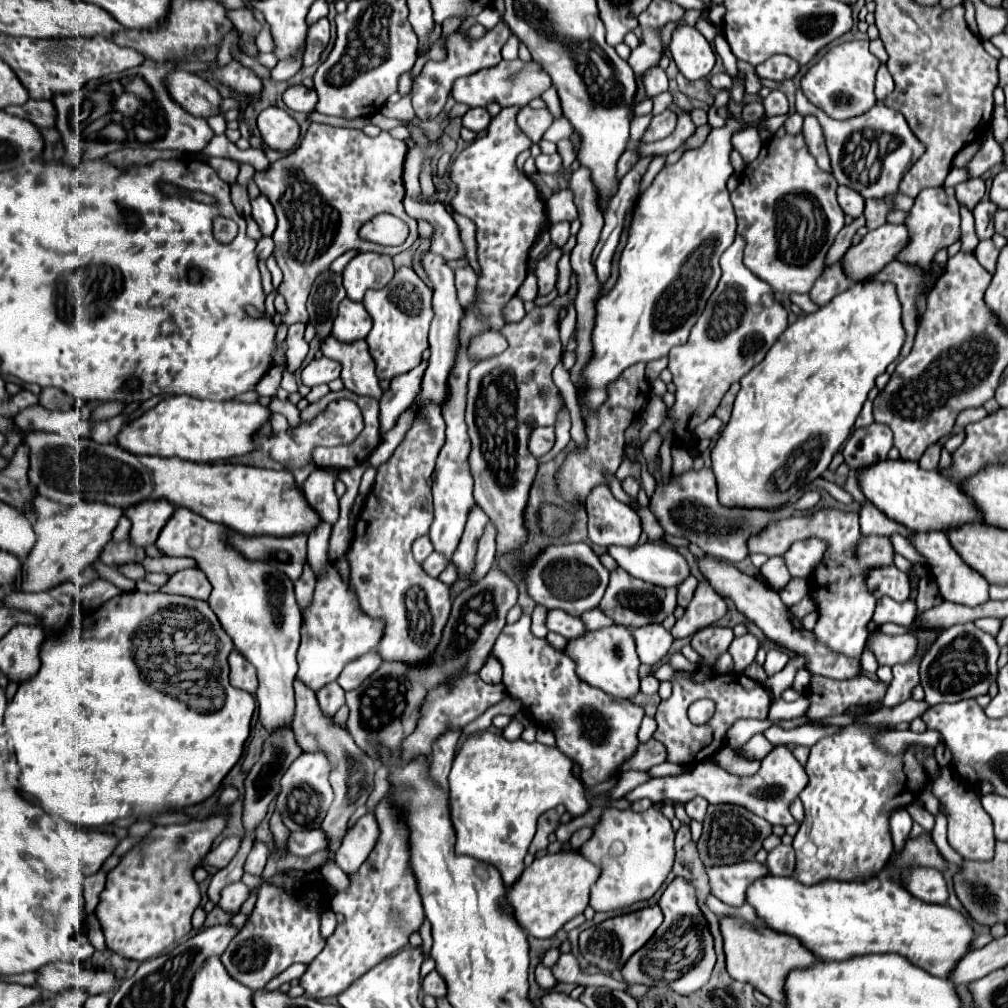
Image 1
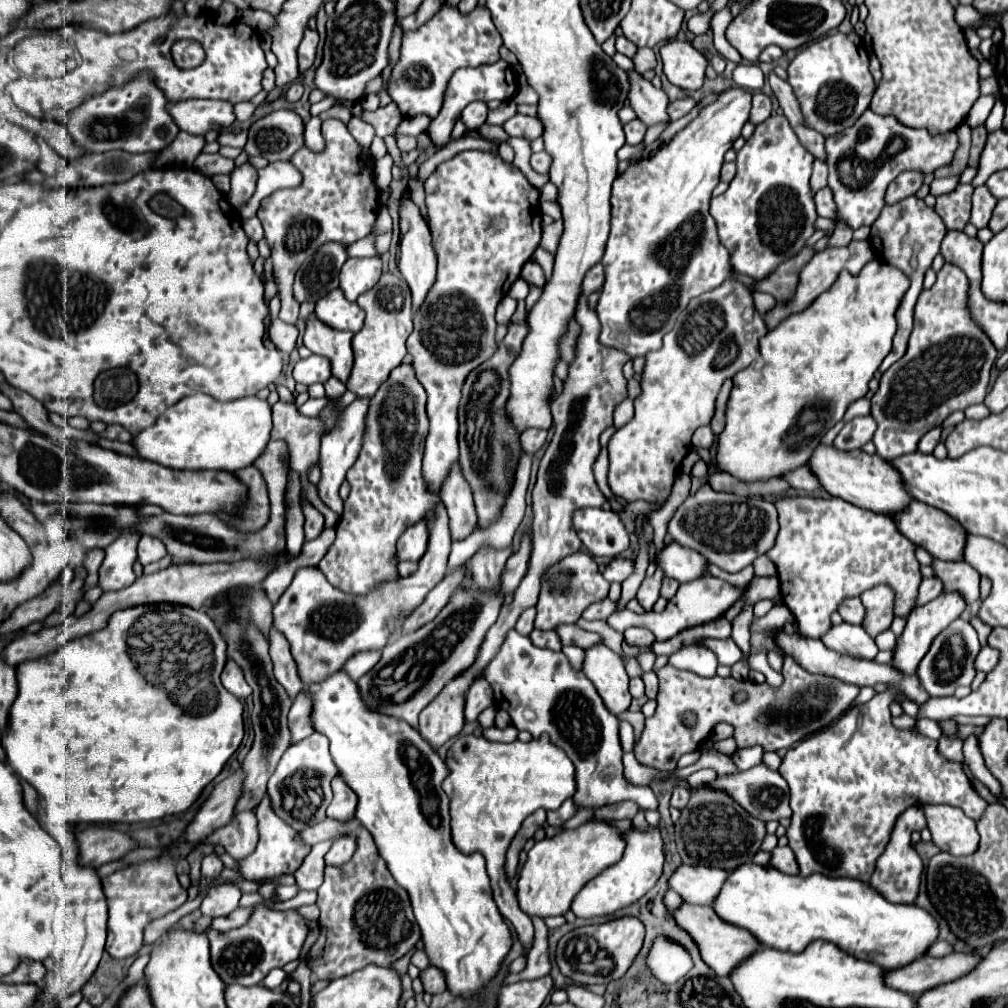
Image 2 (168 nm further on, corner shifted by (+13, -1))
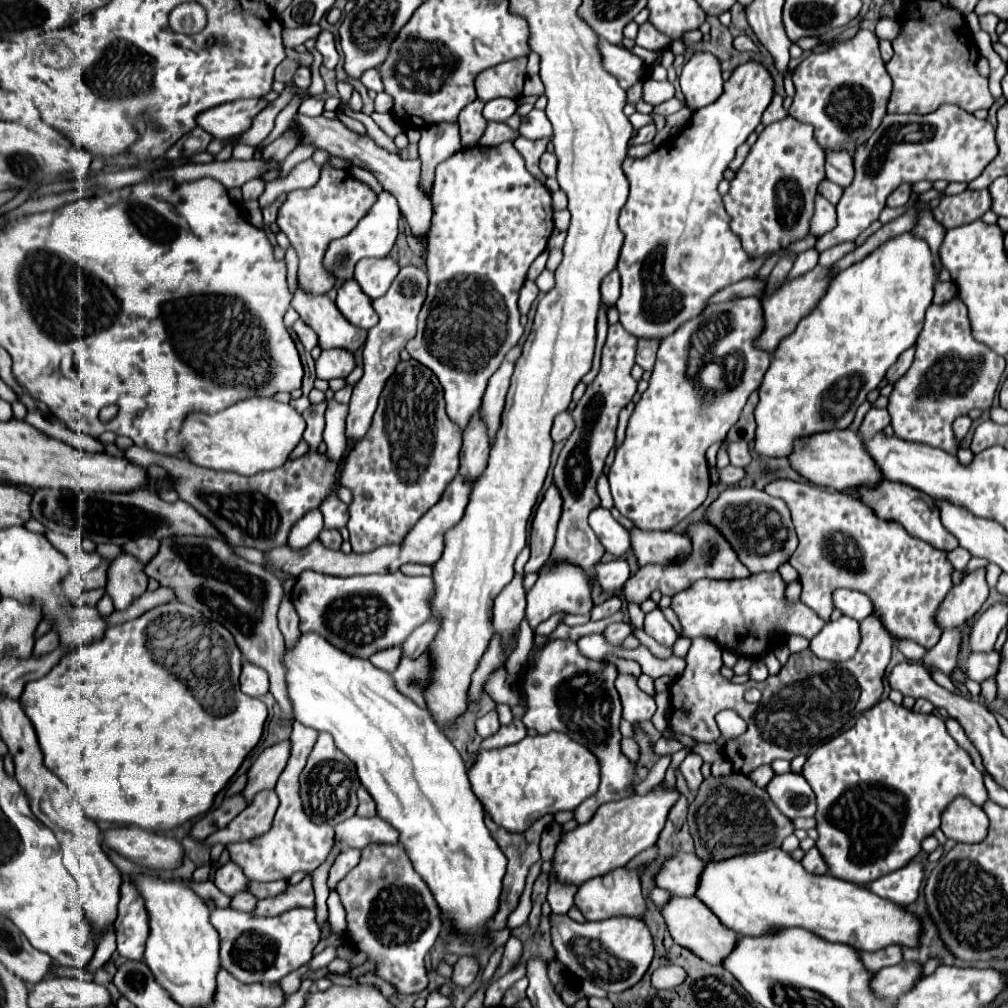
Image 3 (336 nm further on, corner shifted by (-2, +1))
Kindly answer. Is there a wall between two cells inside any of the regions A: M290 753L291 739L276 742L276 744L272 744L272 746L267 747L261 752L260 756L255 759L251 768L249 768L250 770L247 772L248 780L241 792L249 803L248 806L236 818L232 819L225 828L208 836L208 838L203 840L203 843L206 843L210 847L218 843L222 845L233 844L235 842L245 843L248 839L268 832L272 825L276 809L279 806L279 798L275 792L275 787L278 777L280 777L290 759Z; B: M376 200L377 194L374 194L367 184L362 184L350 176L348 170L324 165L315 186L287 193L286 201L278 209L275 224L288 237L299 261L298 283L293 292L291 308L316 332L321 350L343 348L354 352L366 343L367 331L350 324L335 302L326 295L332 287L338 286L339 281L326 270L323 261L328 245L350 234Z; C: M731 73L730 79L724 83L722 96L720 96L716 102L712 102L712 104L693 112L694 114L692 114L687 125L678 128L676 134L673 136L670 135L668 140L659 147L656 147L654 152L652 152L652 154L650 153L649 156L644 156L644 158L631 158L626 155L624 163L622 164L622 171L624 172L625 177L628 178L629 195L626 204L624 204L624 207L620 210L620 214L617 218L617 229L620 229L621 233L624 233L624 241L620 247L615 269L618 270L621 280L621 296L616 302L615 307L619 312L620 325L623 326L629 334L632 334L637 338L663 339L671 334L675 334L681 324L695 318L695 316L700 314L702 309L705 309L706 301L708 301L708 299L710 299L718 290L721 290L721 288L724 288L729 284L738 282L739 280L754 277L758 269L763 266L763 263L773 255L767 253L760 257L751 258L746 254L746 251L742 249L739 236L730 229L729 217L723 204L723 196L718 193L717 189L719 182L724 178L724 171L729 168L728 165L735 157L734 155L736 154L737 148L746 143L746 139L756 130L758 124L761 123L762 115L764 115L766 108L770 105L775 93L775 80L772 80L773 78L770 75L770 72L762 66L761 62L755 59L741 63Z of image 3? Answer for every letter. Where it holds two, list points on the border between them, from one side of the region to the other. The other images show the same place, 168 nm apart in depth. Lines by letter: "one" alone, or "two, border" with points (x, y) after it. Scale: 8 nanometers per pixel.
A: two, border (274, 789), (260, 789), (249, 802)
B: two, border (298, 281), (309, 293), (325, 294)
C: one

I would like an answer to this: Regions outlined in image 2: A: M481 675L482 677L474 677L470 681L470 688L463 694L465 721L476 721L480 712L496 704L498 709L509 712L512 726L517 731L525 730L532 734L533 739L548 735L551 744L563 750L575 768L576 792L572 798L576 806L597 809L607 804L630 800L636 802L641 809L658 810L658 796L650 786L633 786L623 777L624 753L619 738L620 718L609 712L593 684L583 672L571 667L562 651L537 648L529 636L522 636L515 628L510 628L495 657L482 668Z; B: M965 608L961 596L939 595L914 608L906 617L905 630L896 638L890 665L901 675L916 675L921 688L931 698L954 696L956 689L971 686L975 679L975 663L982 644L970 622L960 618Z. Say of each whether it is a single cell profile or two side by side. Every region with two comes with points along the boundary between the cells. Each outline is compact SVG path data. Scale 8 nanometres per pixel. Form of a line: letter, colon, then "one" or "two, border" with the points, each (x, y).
A: two, border (481, 677), (491, 688), (495, 703)
B: two, border (959, 618), (953, 619), (932, 640), (917, 665), (916, 674)

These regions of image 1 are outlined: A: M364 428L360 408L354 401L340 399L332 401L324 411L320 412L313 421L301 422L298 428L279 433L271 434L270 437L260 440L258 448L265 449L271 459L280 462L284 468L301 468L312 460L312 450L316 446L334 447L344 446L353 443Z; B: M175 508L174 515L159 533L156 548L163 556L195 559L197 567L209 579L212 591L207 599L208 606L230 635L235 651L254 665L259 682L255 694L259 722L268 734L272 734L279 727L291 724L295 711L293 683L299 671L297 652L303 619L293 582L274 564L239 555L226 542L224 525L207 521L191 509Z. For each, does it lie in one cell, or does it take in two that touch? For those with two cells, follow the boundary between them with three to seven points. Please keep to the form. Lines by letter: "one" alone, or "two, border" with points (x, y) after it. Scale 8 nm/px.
A: one
B: one

